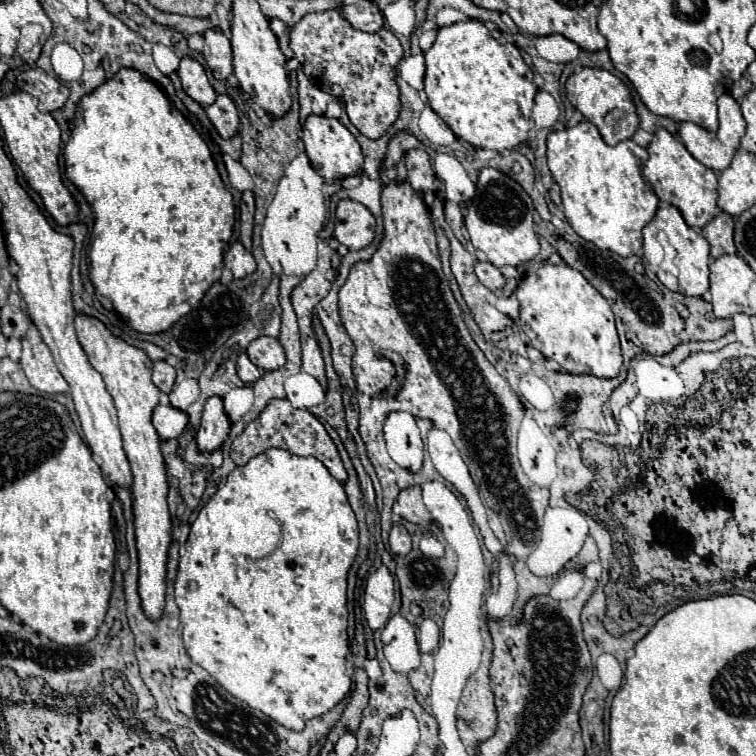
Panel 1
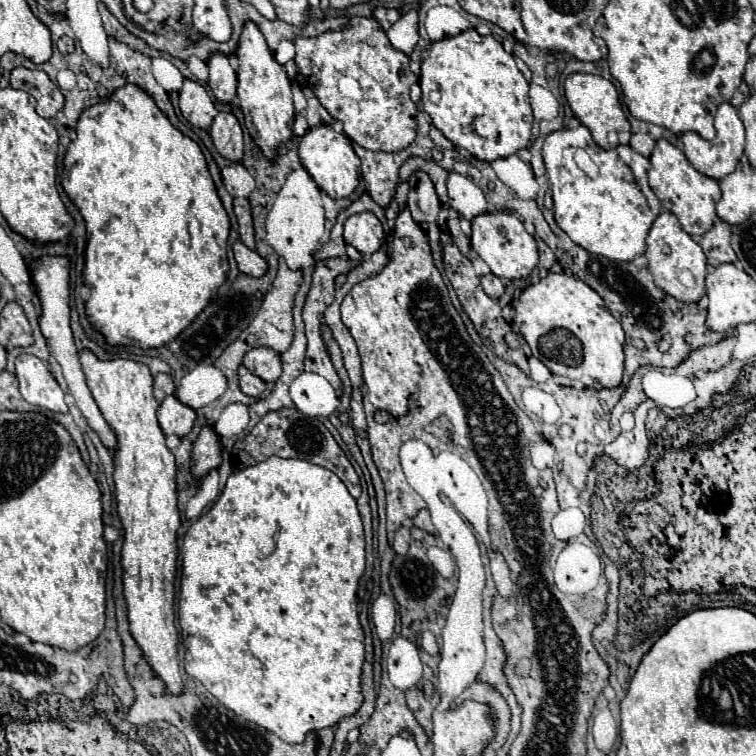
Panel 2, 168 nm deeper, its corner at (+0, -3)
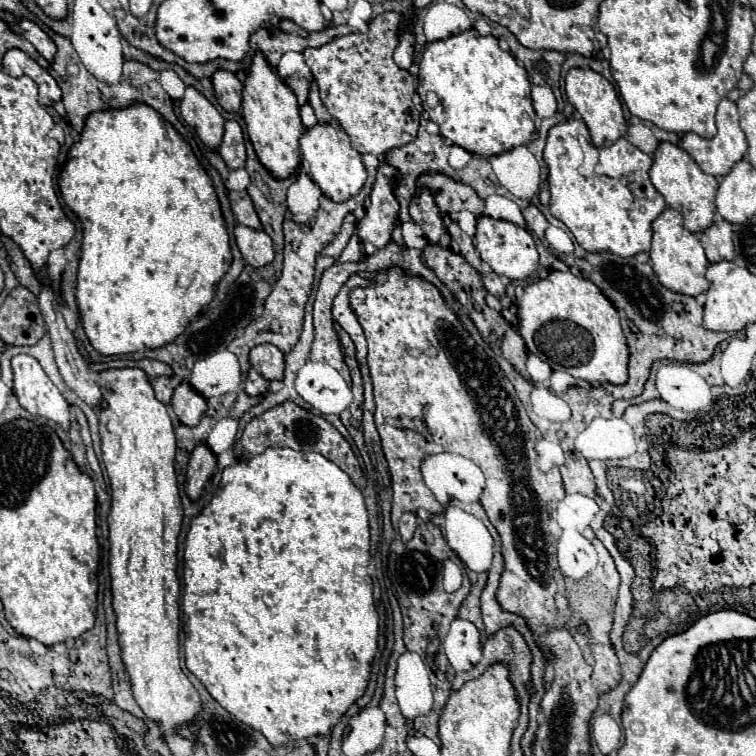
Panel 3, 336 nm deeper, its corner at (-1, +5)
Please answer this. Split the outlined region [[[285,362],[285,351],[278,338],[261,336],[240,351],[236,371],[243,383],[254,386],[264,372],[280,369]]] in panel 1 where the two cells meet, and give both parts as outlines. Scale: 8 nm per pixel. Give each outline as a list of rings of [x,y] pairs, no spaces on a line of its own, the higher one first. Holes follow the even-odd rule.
[[[261,336],[245,348],[247,356],[263,373],[280,369],[286,362],[285,351],[278,338]]]
[[[245,349],[239,353],[236,362],[236,371],[238,373],[238,377],[241,378],[243,383],[252,386],[254,386],[254,383],[257,382],[263,374],[263,372],[260,371],[253,362],[251,362]]]

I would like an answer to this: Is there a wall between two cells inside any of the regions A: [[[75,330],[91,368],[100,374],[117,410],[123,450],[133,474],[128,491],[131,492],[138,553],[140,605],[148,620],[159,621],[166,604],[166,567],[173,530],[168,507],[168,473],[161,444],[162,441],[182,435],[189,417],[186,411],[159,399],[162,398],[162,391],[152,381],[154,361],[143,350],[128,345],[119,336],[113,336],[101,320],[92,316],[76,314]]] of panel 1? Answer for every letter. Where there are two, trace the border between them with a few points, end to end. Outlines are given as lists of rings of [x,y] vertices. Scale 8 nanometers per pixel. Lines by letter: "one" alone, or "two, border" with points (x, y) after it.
A: two, border (161, 401), (154, 408), (151, 421), (156, 433), (162, 440)

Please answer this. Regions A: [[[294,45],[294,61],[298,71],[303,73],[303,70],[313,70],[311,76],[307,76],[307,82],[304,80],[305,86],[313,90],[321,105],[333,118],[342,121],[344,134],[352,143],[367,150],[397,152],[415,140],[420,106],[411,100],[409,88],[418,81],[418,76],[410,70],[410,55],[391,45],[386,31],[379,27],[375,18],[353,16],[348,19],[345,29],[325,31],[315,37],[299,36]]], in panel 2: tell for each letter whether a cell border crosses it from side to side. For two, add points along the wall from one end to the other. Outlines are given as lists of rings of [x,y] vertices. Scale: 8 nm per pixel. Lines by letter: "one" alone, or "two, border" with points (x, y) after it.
A: one

